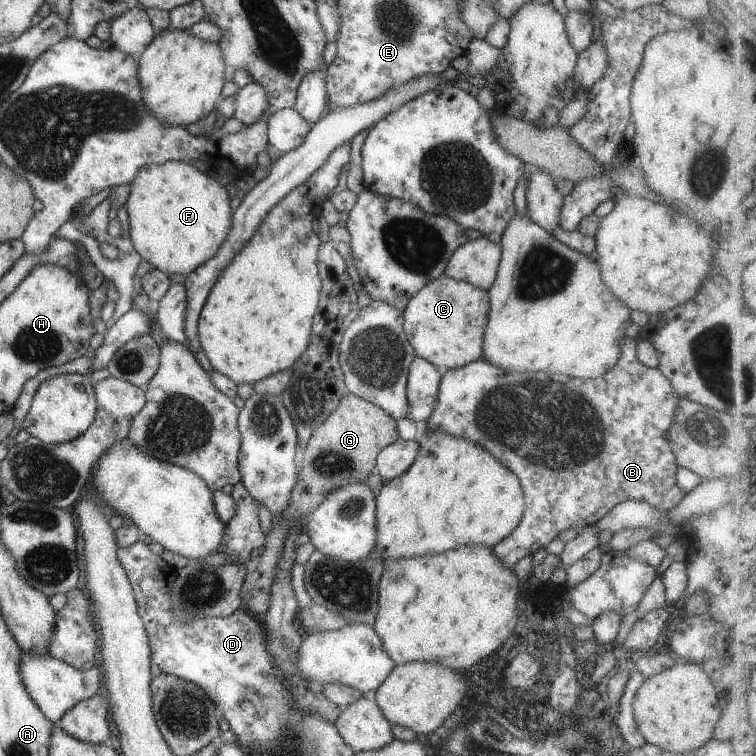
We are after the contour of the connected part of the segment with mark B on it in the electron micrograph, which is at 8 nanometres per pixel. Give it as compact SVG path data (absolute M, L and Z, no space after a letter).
M623 337L620 340L620 353L617 362L607 370L603 376L593 378L593 380L585 380L585 378L565 378L565 376L557 376L555 373L547 372L531 372L525 371L516 373L513 371L506 371L505 369L493 366L487 359L479 357L477 360L471 361L468 365L462 366L458 369L449 369L441 372L438 384L438 397L436 400L433 412L428 416L428 419L421 425L421 427L442 430L447 434L466 438L473 441L486 451L489 451L497 460L501 460L503 466L507 466L507 470L511 470L517 478L522 488L524 496L524 511L519 524L502 538L496 542L491 550L499 560L510 569L512 565L523 556L532 555L537 552L538 548L545 548L557 534L567 528L582 529L587 525L595 525L596 522L604 517L616 504L623 501L643 501L649 506L656 508L658 511L668 511L673 508L683 498L682 490L677 488L675 473L678 469L676 458L671 452L669 442L665 438L661 438L663 432L667 432L672 418L674 417L674 410L677 406L677 401L680 399L678 394L673 390L671 383L659 372L657 367L646 367L640 363L636 357L636 339Z

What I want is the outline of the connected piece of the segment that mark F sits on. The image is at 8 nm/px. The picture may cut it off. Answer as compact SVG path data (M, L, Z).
M167 161L140 166L129 186L124 207L128 216L128 236L132 250L167 276L171 273L186 275L197 268L214 255L229 232L232 214L224 186L209 176L208 172L202 173L188 162Z

